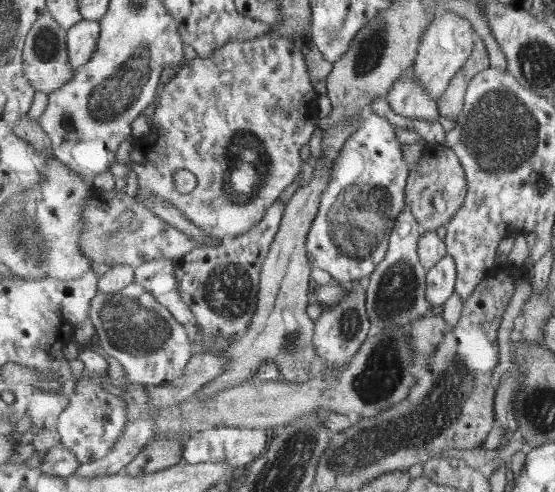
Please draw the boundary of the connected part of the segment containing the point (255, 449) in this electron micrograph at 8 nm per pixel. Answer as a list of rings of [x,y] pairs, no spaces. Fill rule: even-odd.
[[[219,426],[218,429],[207,429],[201,431],[186,443],[186,449],[182,462],[192,465],[200,463],[226,463],[229,468],[239,468],[249,466],[267,448],[269,432],[263,429],[241,429]]]

